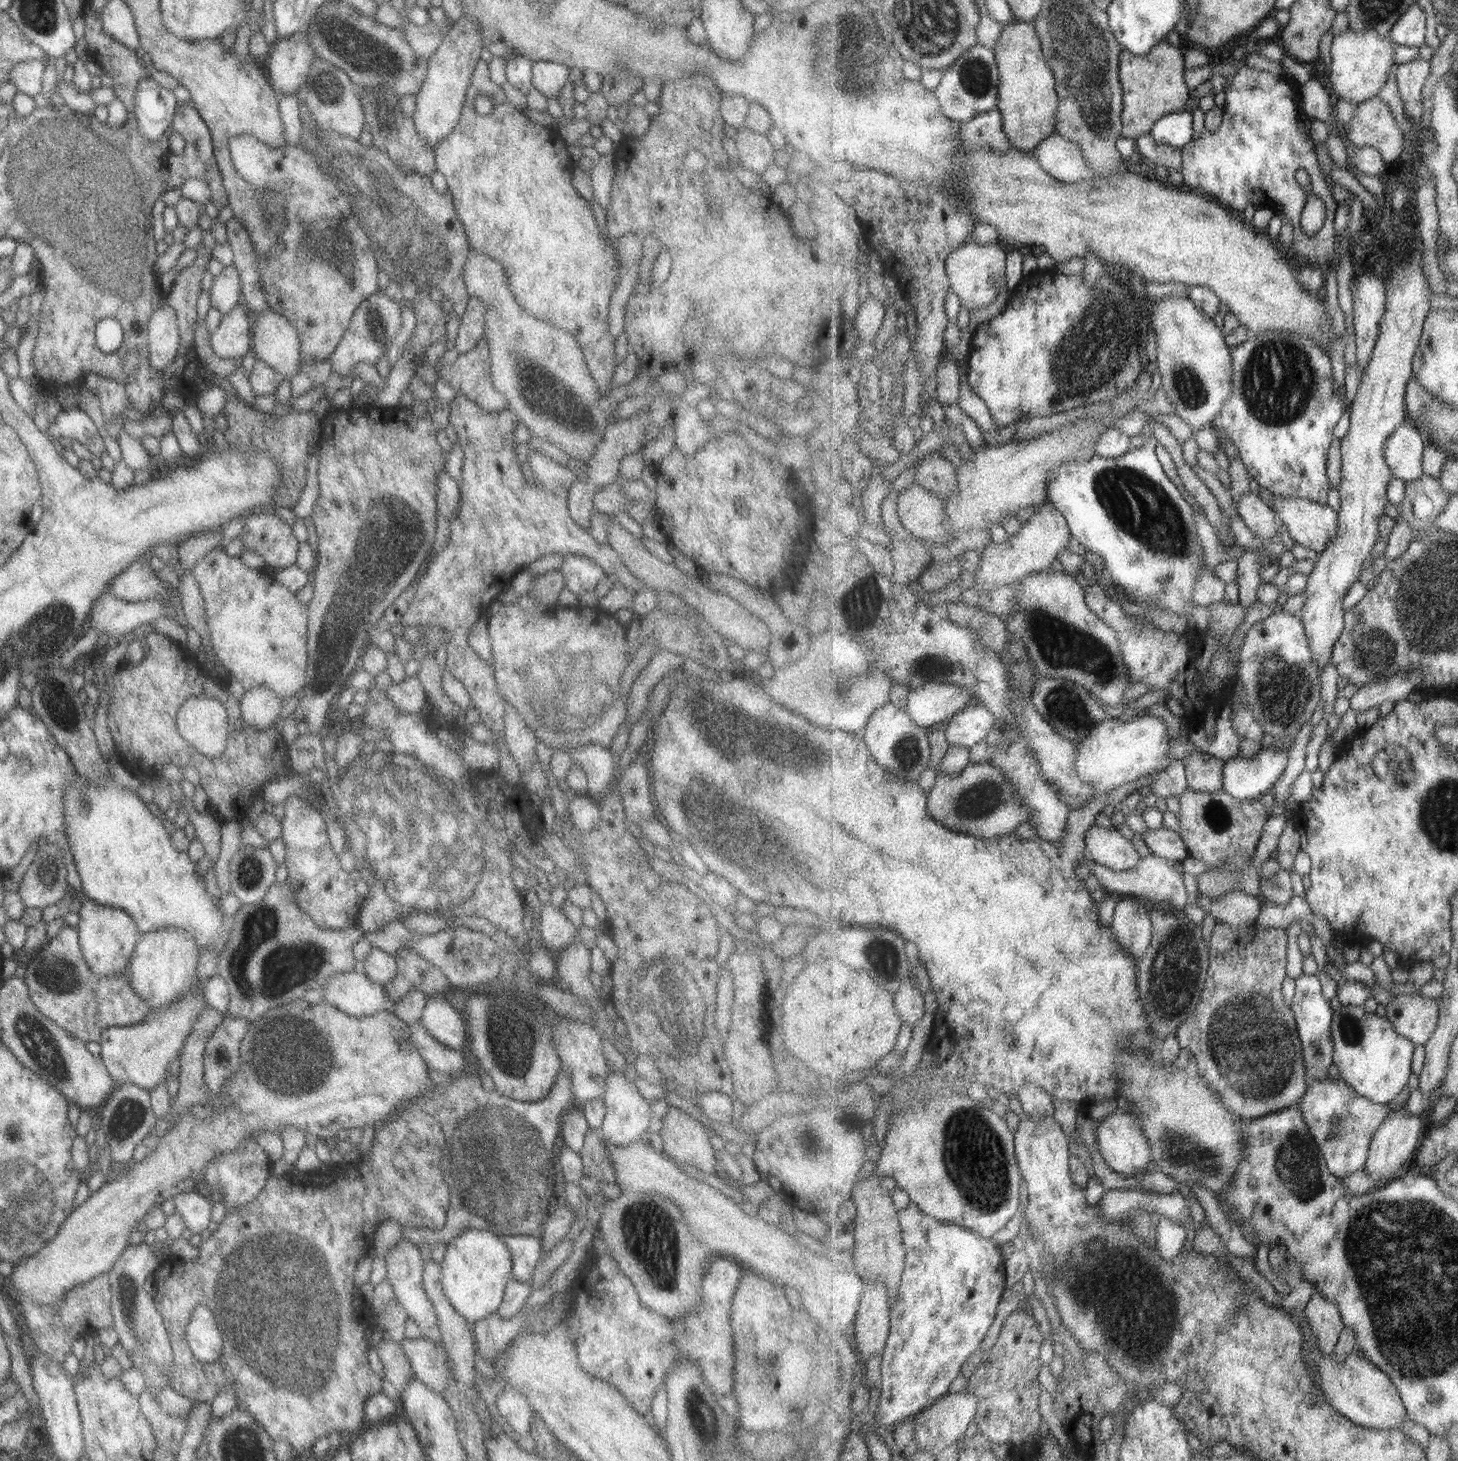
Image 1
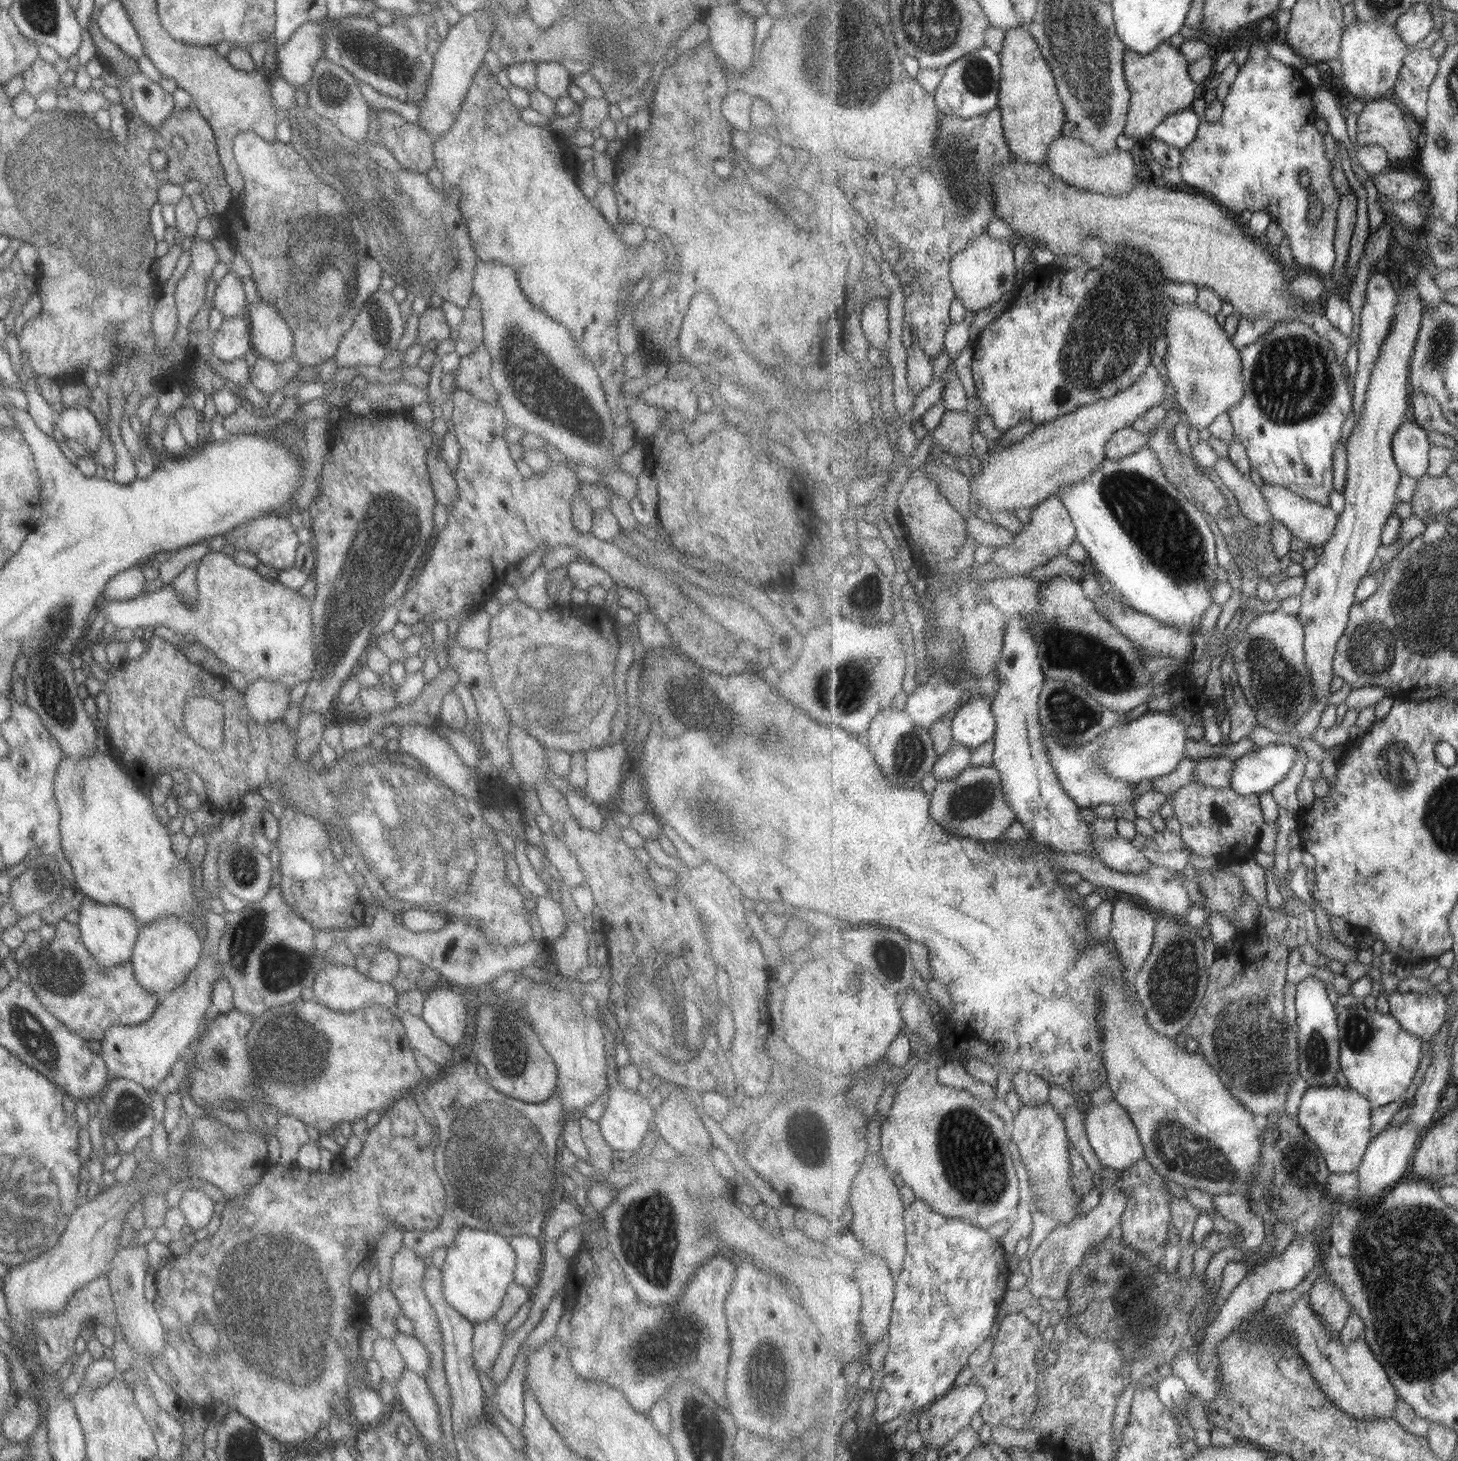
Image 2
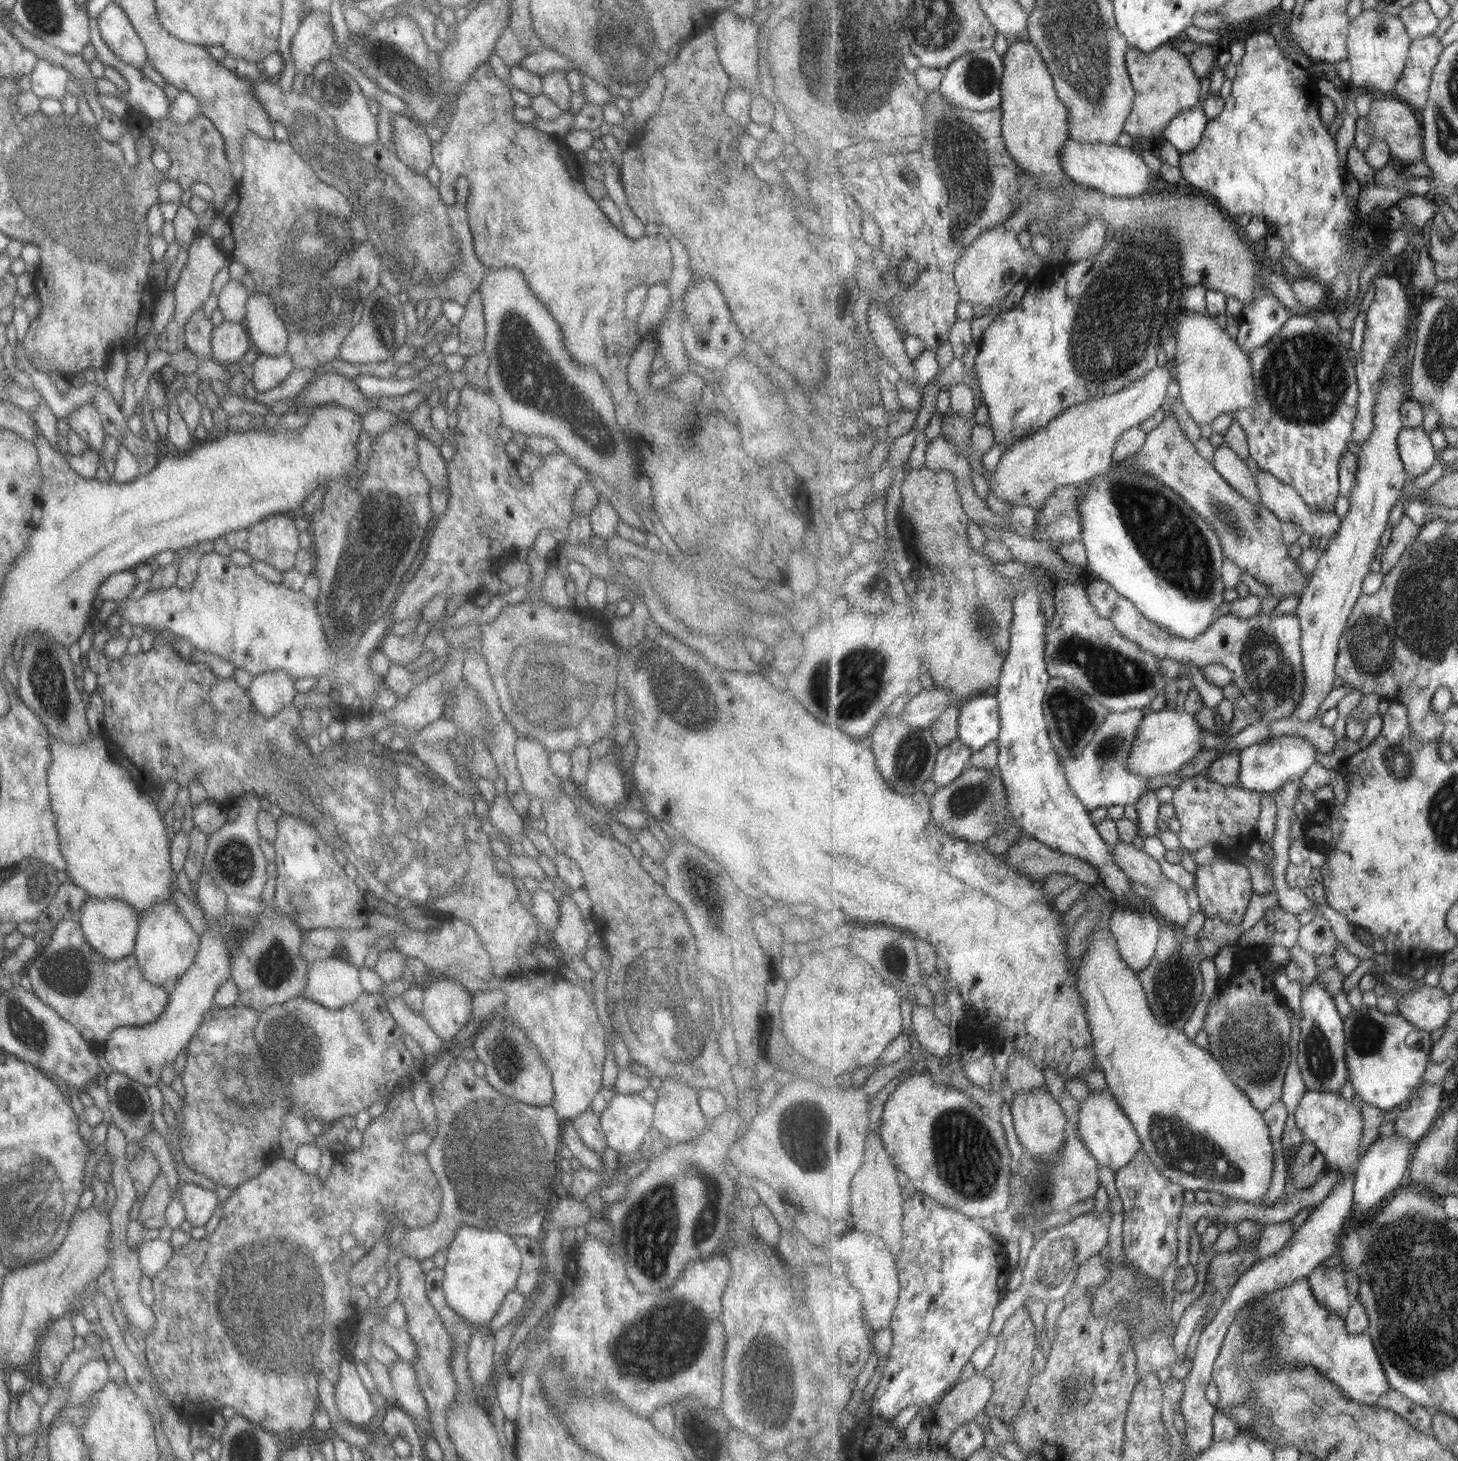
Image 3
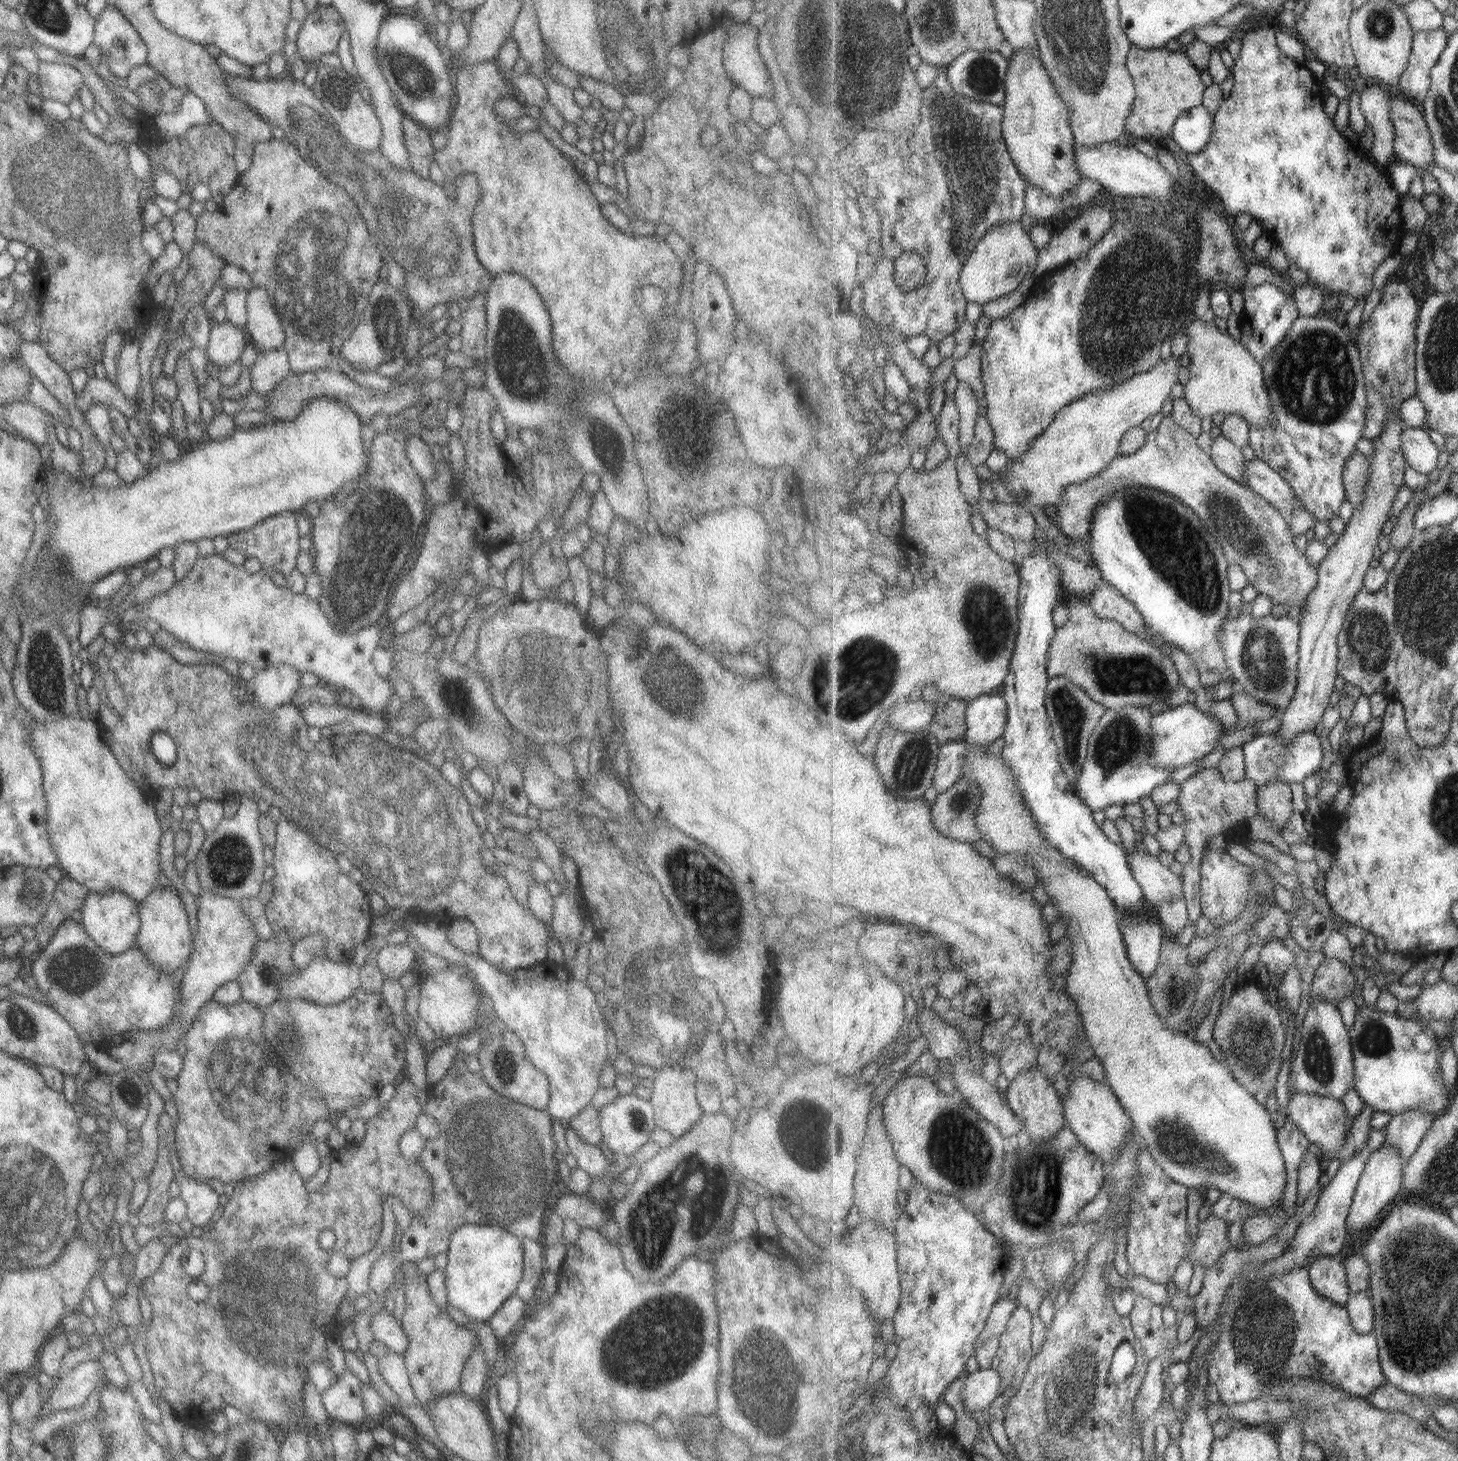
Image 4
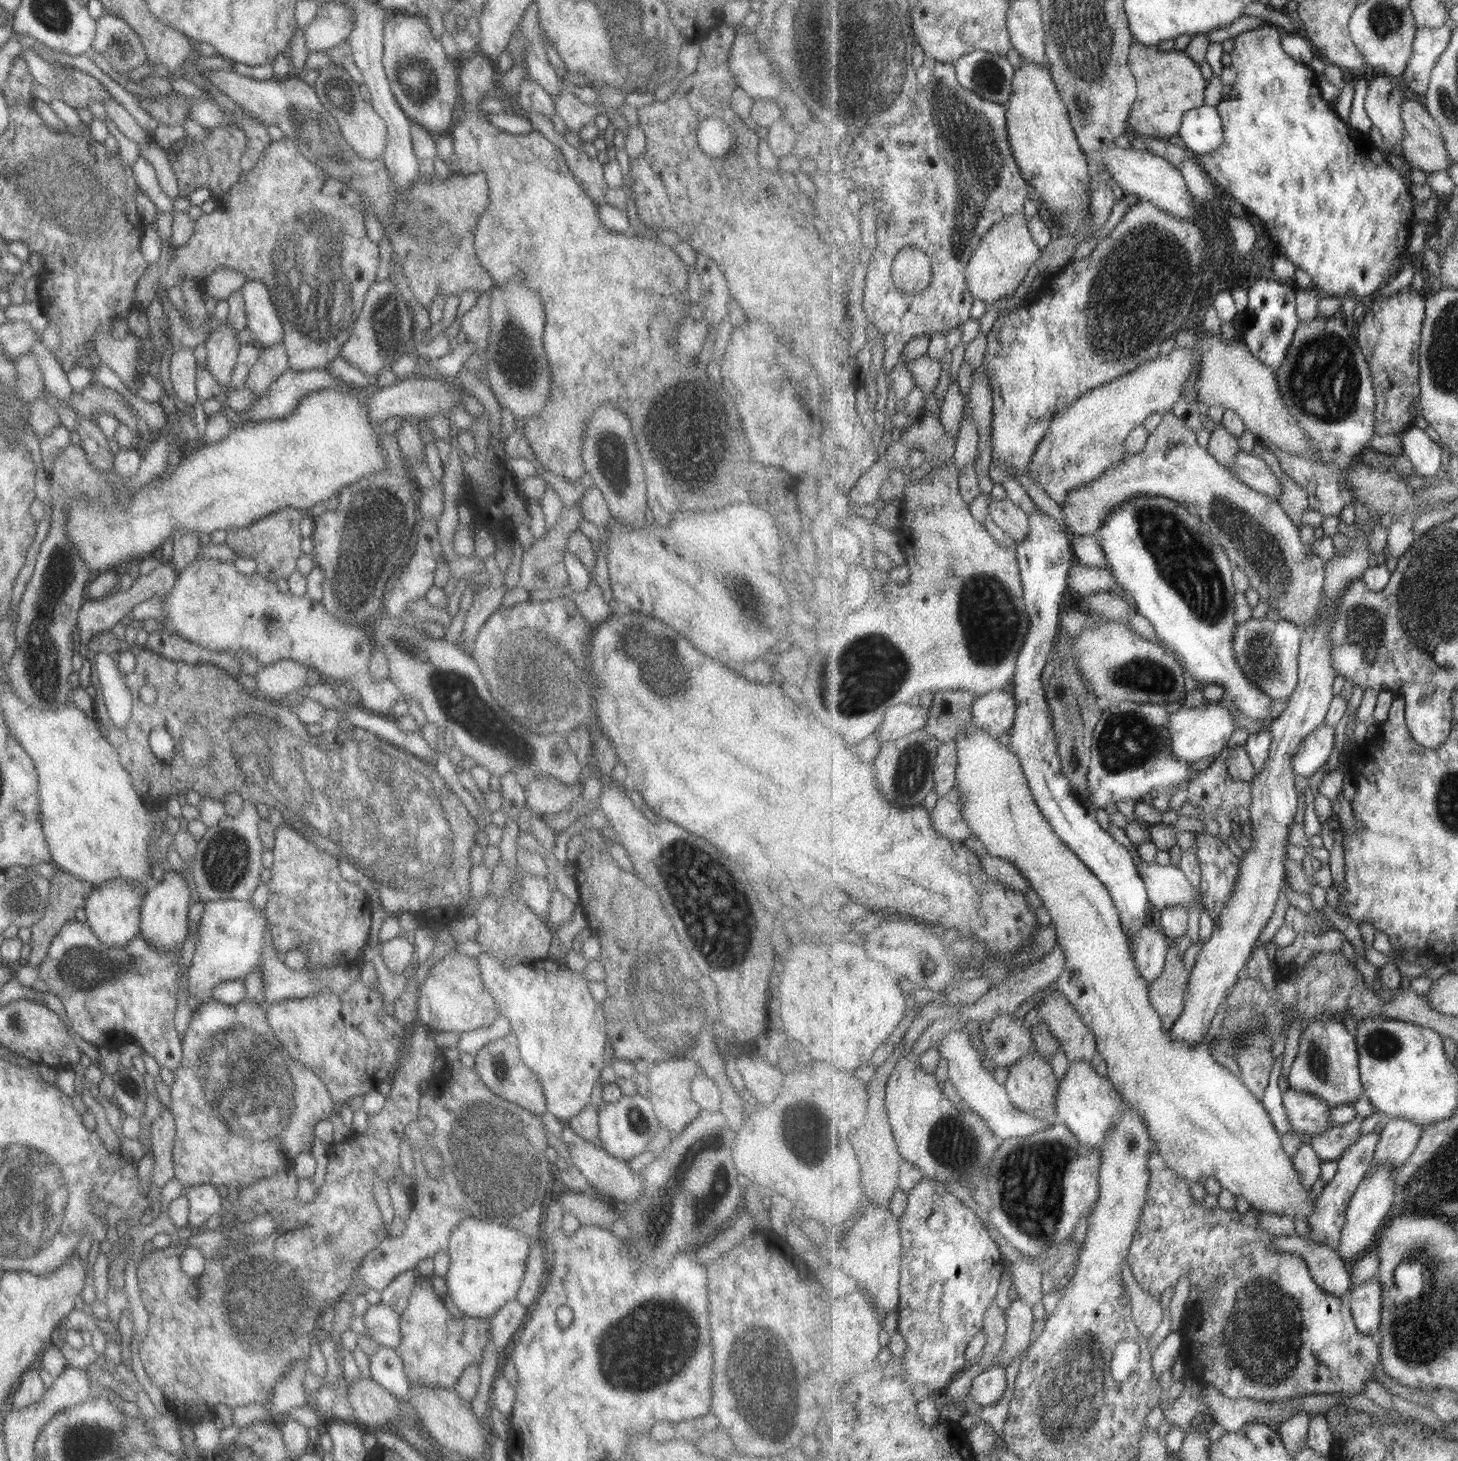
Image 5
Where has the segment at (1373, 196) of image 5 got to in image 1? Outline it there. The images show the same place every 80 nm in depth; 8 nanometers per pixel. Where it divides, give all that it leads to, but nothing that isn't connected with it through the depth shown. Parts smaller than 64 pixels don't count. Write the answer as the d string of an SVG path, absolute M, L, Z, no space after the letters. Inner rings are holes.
M1243 65L1224 89L1226 99L1222 125L1217 130L1207 130L1205 127L1198 139L1193 139L1181 149L1184 163L1180 171L1184 174L1184 184L1195 190L1201 188L1205 194L1217 198L1218 203L1236 212L1242 212L1250 204L1255 208L1271 207L1275 213L1281 213L1283 218L1293 226L1292 247L1295 249L1295 254L1305 258L1309 264L1321 266L1322 269L1327 270L1331 260L1335 258L1336 236L1333 222L1335 222L1335 210L1339 203L1337 204L1337 200L1333 198L1329 184L1322 174L1319 158L1299 130L1299 115L1303 113L1299 88L1302 86L1303 84L1289 77L1285 71L1273 75L1273 73ZM1301 169L1307 171L1310 176L1312 194L1323 200L1328 208L1325 226L1317 235L1307 234L1301 224L1302 212L1310 197L1308 190L1297 176L1297 172Z

